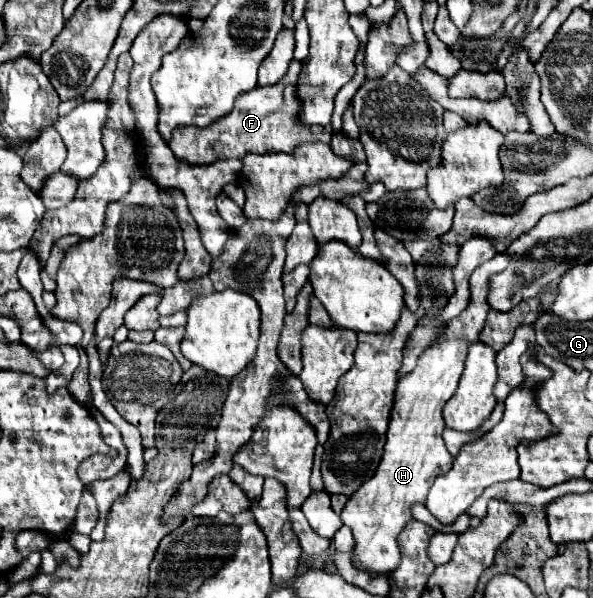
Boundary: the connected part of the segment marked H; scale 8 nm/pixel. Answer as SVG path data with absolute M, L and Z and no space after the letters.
M497 254L489 262L483 262L471 276L471 300L469 306L453 320L447 322L447 330L439 346L427 348L411 374L405 374L397 384L395 406L389 420L385 452L379 462L377 472L351 496L341 512L341 520L351 528L355 538L355 562L361 570L389 574L399 566L401 554L397 548L397 536L405 524L413 518L409 506L413 502L425 502L433 480L445 474L453 466L453 458L445 448L441 438L445 430L445 420L441 410L445 402L455 394L461 372L465 368L467 348L479 340L479 332L489 314L487 304L487 282L491 274L503 272L511 258L507 254Z

